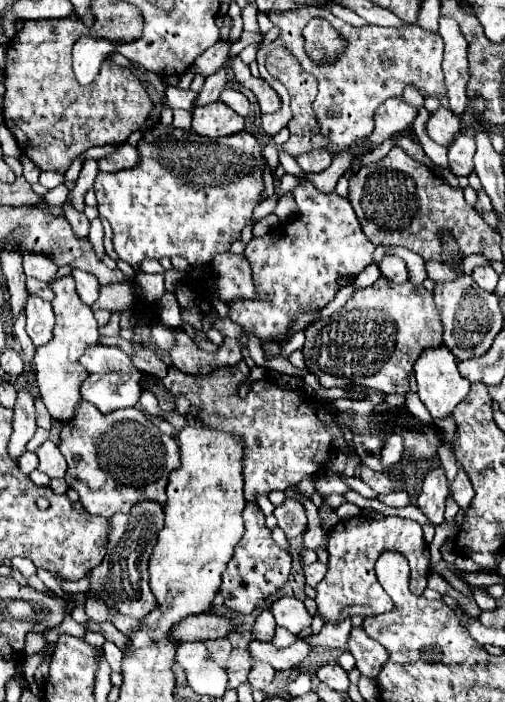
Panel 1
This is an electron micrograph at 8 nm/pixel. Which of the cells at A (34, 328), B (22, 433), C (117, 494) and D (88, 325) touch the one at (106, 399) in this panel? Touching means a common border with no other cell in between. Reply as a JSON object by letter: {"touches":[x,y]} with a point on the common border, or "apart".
{"A":"apart","B":"apart","C":{"touches":[108,412]},"D":{"touches":[84,368]}}

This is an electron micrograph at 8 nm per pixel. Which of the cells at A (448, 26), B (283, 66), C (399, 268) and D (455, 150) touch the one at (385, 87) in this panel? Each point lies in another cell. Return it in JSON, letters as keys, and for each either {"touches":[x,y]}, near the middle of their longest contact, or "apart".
{"A":{"touches":[442,62]},"B":{"touches":[317,86]},"C":"apart","D":"apart"}

